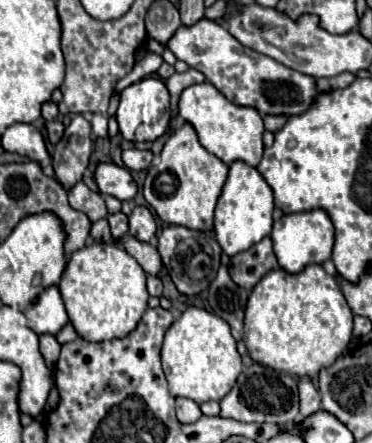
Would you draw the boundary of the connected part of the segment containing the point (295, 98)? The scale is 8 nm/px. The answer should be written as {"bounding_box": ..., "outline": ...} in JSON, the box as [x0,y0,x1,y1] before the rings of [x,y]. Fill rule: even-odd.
{"bounding_box":[167,18,319,116],"outline":[[[207,18],[193,28],[179,28],[167,48],[179,60],[187,62],[189,68],[199,70],[229,102],[255,108],[261,116],[301,116],[311,108],[311,104],[315,104],[319,94],[317,80],[313,76],[305,76],[265,54],[241,46],[221,24]]]}

